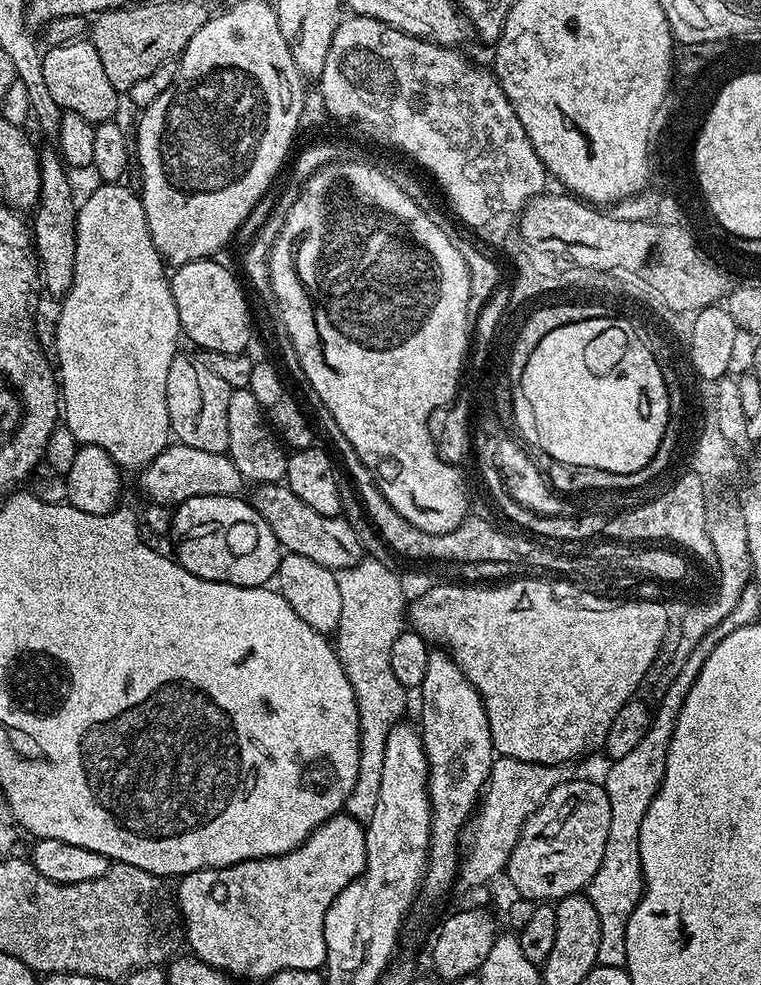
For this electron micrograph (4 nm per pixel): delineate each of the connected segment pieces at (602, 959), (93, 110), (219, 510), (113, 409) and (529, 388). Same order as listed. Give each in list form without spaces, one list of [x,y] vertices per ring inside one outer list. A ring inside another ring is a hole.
[[[730,610],[730,614],[726,614],[726,618],[718,622],[718,626],[702,634],[698,646],[694,646],[694,650],[686,654],[686,662],[682,662],[675,669],[676,677],[669,682],[668,689],[660,700],[660,709],[657,712],[655,709],[648,731],[638,742],[638,746],[634,746],[634,750],[630,750],[626,758],[611,761],[612,769],[609,770],[608,777],[603,777],[602,783],[610,798],[610,834],[606,838],[602,862],[586,889],[589,902],[594,906],[594,910],[598,910],[598,926],[602,926],[596,959],[599,966],[623,968],[627,965],[626,926],[630,914],[638,906],[644,894],[644,871],[640,865],[640,847],[638,846],[640,823],[650,802],[656,797],[656,791],[659,790],[664,777],[664,759],[668,753],[668,743],[674,734],[678,714],[686,702],[686,694],[690,694],[702,666],[706,666],[706,658],[710,658],[710,650],[714,650],[714,646],[718,646],[722,638],[729,637],[736,630],[742,630],[740,624],[742,620],[744,620],[742,614]]]
[[[91,39],[72,40],[69,44],[60,44],[43,53],[44,65],[42,78],[46,78],[46,87],[65,112],[80,114],[92,124],[103,124],[117,114],[121,97],[114,86],[110,86],[110,78],[106,78],[106,70],[102,70],[102,61],[98,59],[98,50],[94,50]]]
[[[196,496],[177,503],[172,512],[171,540],[176,547],[176,563],[181,564],[190,574],[239,588],[265,587],[275,577],[282,555],[278,538],[274,538],[274,530],[266,526],[266,522],[247,499],[235,496]]]
[[[102,182],[98,184],[98,188],[94,189],[83,202],[83,200],[79,203],[76,212],[76,222],[75,222],[75,264],[74,264],[74,282],[71,284],[70,290],[67,294],[61,299],[60,304],[62,304],[60,308],[60,312],[58,314],[58,320],[56,322],[56,330],[54,332],[54,342],[56,344],[56,356],[54,352],[54,360],[58,365],[58,392],[62,397],[62,420],[64,416],[64,420],[68,423],[68,428],[73,432],[76,436],[84,436],[82,438],[84,444],[93,444],[94,446],[102,447],[108,451],[109,455],[112,456],[113,460],[121,469],[127,470],[127,468],[137,468],[137,470],[143,469],[145,465],[151,463],[153,459],[164,448],[168,447],[170,444],[170,429],[168,424],[168,412],[167,412],[167,392],[166,392],[166,382],[167,375],[170,373],[170,364],[172,359],[178,354],[178,338],[180,339],[182,334],[182,329],[180,326],[180,319],[178,318],[178,310],[177,306],[174,304],[171,279],[165,264],[165,261],[160,255],[160,252],[154,246],[153,239],[150,238],[149,234],[149,223],[146,222],[146,214],[144,204],[141,202],[139,195],[135,189],[130,190],[126,187],[126,184],[120,182]]]
[[[588,320],[574,324],[559,326],[546,334],[534,352],[530,354],[527,374],[522,374],[522,394],[526,405],[527,415],[532,415],[532,424],[536,427],[536,440],[540,448],[552,460],[557,460],[557,465],[570,467],[596,468],[598,471],[610,471],[614,474],[628,475],[634,471],[642,471],[654,458],[659,444],[662,442],[664,427],[668,420],[668,392],[663,381],[662,371],[658,362],[654,360],[654,353],[648,349],[644,336],[632,335],[631,330],[626,330],[626,325],[615,322],[600,322]]]

